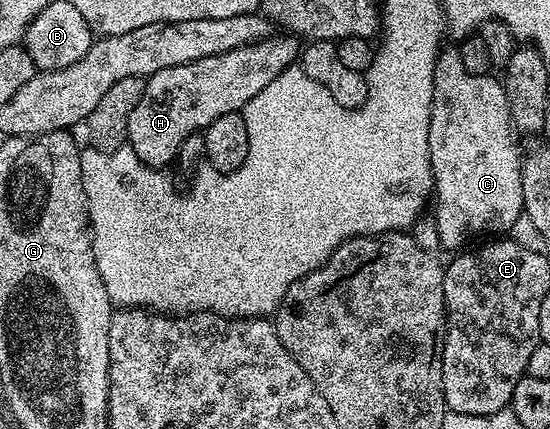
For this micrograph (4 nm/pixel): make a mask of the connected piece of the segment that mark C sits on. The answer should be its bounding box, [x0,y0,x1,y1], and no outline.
[429,48,523,251]

